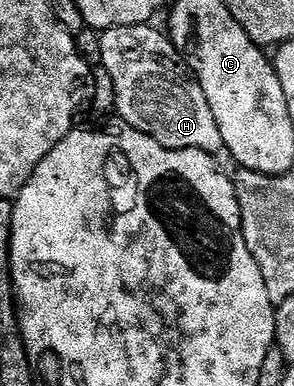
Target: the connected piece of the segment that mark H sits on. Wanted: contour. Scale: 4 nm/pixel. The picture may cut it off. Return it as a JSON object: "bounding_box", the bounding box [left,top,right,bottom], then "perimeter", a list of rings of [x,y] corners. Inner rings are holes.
{"bounding_box":[100,25,222,151],"perimeter":[[[153,25],[113,27],[101,32],[101,44],[100,64],[111,73],[117,98],[115,111],[121,114],[120,122],[139,129],[139,133],[172,151],[222,150],[219,125],[215,125],[215,113],[207,105],[207,93],[203,93],[164,30],[156,31]]]}

